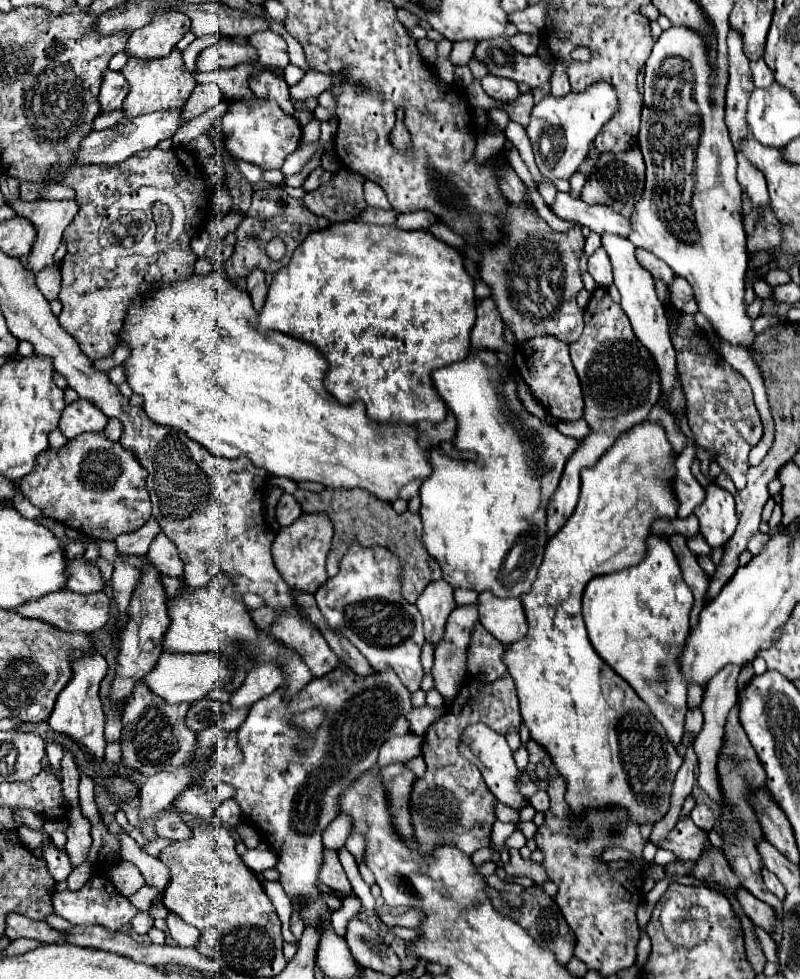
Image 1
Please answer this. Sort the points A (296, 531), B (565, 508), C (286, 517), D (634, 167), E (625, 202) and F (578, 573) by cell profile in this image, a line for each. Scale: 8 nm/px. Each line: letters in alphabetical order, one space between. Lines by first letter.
A
B
C
D E
F

